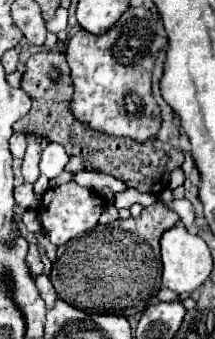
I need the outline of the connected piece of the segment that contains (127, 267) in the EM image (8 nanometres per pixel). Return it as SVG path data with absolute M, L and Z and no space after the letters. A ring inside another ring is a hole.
M157 200L143 208L137 218L117 220L107 226L99 224L89 234L69 240L65 246L57 248L57 258L49 276L59 298L85 312L137 314L147 302L155 300L161 288L159 238L177 222L179 216Z

